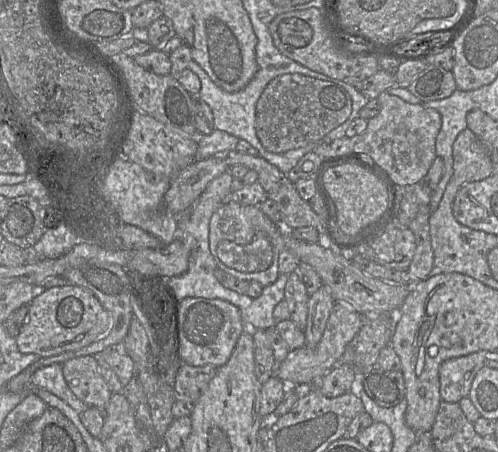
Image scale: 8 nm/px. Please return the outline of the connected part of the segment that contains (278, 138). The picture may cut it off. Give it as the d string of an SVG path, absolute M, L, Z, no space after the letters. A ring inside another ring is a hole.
M298 73L283 74L268 83L256 105L256 134L263 147L284 153L321 141L351 114L352 100L341 86Z

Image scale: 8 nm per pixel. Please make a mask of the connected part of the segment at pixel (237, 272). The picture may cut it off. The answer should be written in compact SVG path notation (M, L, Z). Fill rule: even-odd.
M229 198L213 213L209 224L209 247L217 267L239 280L256 281L263 287L279 277L278 258L285 248L284 229L258 206Z

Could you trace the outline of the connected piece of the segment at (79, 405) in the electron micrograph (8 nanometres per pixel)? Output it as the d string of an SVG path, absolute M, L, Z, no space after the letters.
M54 363L38 368L31 377L28 392L33 392L35 388L43 388L49 391L66 402L79 414L88 408L67 385L63 376L62 364Z

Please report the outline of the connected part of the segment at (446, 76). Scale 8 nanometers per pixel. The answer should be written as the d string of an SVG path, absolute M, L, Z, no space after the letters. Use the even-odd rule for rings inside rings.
M428 65L407 89L420 100L431 101L449 97L457 85L452 71Z

